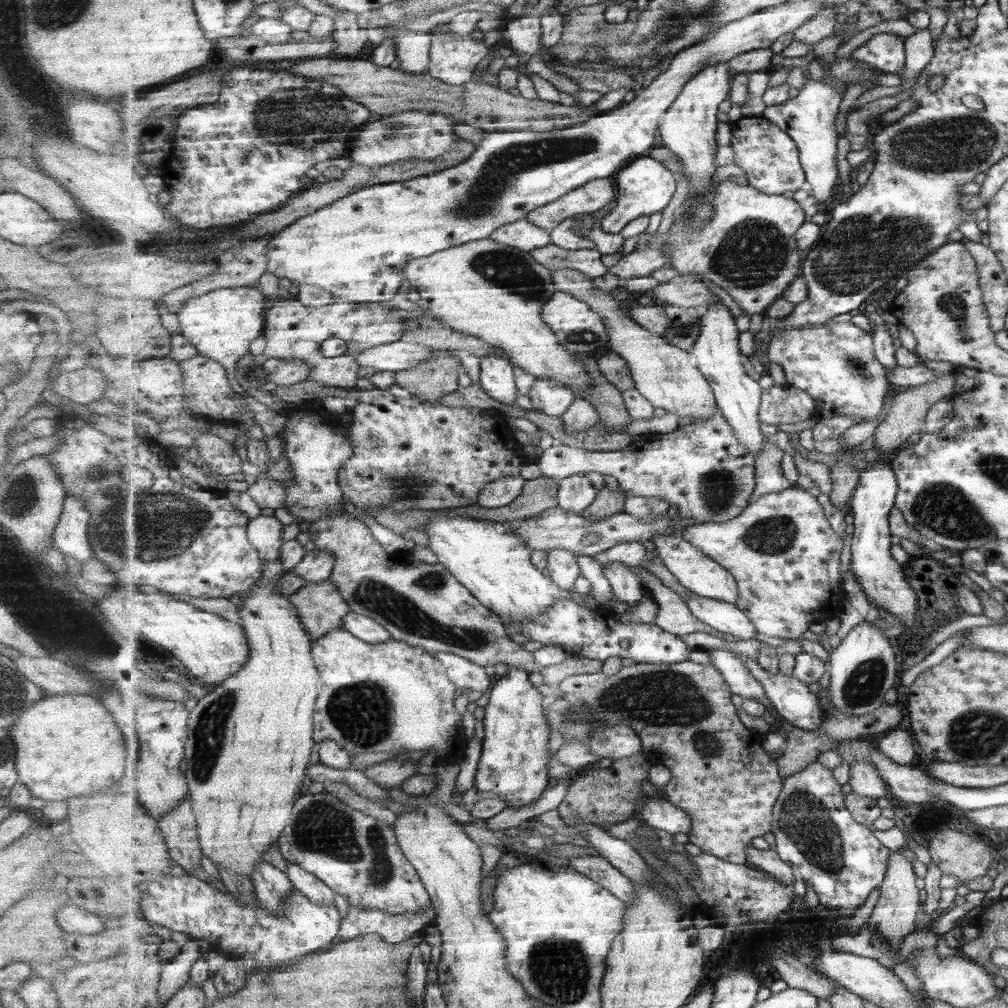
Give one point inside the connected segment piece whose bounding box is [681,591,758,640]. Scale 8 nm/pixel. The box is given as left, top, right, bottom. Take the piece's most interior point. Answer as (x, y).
(727, 618)

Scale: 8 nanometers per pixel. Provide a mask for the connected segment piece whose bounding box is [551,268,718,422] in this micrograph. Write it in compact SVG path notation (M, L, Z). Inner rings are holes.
M560 268L551 270L554 283L559 291L574 294L583 302L589 303L593 310L602 315L606 323L607 333L611 336L610 350L620 354L631 369L636 389L656 408L664 408L676 413L683 418L694 418L694 421L703 422L712 418L718 410L716 396L708 378L694 363L693 356L688 350L673 346L662 335L647 330L628 314L628 309L623 307L612 292L603 292L593 285L593 278L580 270L573 268Z

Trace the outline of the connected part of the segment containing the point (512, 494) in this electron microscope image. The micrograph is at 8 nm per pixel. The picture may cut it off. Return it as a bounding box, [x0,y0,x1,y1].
[478,476,527,508]

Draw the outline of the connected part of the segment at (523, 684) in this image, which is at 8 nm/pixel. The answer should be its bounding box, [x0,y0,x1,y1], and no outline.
[474,667,555,809]

